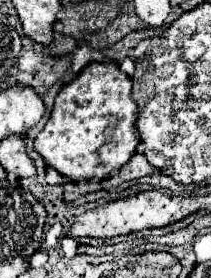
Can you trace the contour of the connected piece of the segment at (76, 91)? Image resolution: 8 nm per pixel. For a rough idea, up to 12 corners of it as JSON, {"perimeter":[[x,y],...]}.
{"perimeter":[[92,61],[54,101],[34,149],[72,181],[136,151],[132,79]]}

